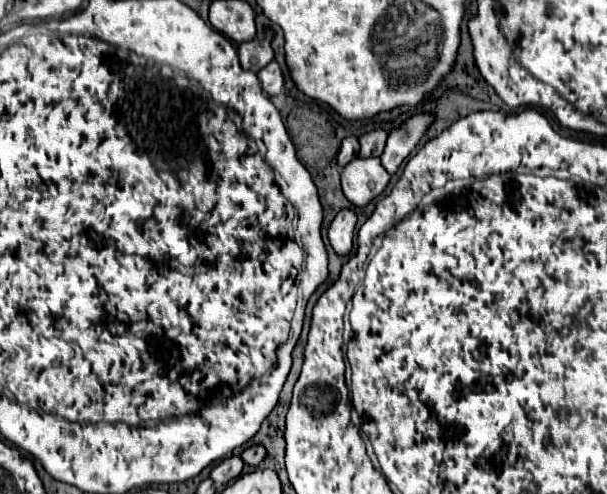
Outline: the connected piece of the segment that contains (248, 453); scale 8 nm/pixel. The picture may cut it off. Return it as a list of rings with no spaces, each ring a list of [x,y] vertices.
[[[252,445],[252,447],[244,449],[244,453],[242,453],[244,463],[250,467],[258,467],[264,457],[266,457],[266,449],[262,445]]]

